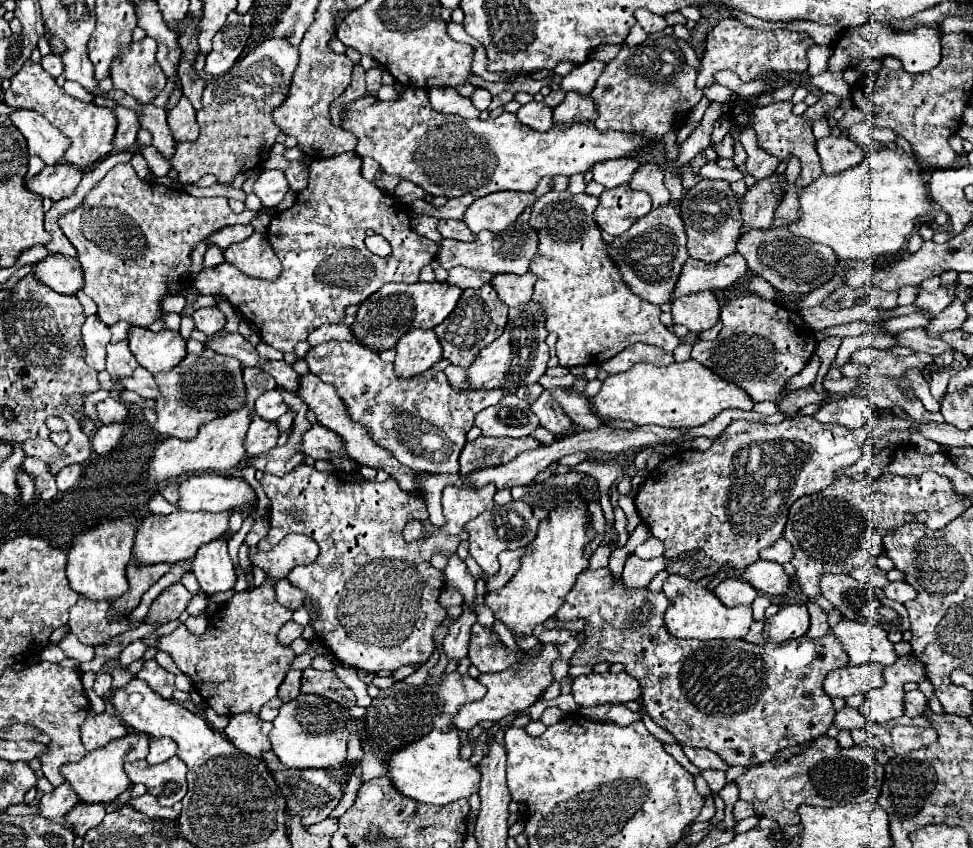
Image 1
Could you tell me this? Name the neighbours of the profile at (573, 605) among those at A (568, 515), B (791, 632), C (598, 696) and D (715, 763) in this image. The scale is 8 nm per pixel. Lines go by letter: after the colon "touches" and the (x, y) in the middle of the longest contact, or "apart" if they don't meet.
A: touches (569, 592)
B: touches (787, 640)
C: touches (637, 681)
D: touches (708, 750)

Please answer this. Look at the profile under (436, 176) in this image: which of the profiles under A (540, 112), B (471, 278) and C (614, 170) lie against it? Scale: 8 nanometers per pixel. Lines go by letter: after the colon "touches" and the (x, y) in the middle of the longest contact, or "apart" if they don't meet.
A: touches (530, 126)
B: apart
C: touches (609, 158)

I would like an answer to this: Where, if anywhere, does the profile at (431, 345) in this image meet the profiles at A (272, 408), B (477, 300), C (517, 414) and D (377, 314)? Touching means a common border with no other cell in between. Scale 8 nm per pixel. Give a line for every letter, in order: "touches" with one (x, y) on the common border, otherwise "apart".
A: apart
B: touches (439, 343)
C: apart
D: touches (410, 330)

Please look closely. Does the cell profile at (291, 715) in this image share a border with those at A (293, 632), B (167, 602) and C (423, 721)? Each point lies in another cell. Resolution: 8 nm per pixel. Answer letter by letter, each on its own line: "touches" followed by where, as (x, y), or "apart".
A: apart
B: apart
C: touches (364, 730)

